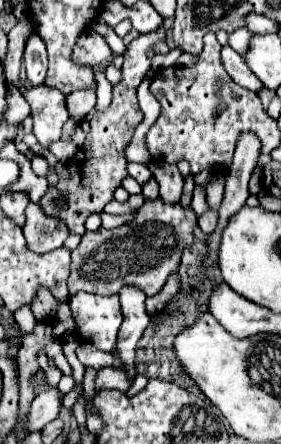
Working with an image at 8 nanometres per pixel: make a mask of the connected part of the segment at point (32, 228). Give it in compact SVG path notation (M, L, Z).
M28 203L24 239L32 253L52 251L60 247L66 237L68 237L68 229L62 221L54 217L46 217L38 203Z

